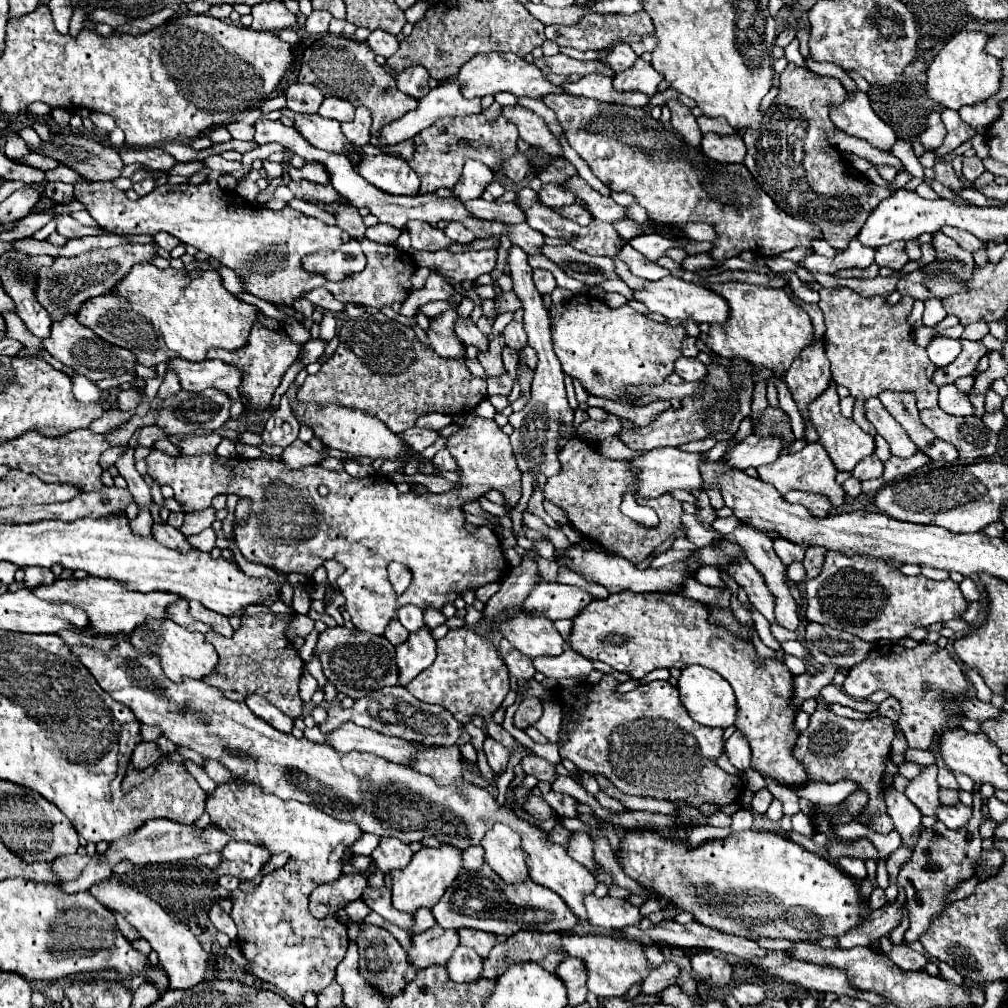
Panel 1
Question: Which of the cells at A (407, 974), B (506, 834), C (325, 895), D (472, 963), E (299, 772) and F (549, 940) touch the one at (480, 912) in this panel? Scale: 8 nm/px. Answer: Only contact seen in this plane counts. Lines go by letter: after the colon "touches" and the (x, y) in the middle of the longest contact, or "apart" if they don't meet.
A: apart
B: touches (501, 877)
C: apart
D: apart
E: touches (558, 895)
F: touches (534, 931)

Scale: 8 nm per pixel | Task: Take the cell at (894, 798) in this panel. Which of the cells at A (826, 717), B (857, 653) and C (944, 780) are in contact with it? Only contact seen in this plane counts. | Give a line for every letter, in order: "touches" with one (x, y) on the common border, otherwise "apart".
A: touches (887, 811)
B: apart
C: apart

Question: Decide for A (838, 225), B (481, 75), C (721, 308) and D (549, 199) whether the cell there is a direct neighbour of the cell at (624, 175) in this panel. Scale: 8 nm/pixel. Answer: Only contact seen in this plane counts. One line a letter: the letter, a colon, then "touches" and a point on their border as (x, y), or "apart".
A: touches (777, 203)
B: touches (551, 93)
C: apart
D: apart

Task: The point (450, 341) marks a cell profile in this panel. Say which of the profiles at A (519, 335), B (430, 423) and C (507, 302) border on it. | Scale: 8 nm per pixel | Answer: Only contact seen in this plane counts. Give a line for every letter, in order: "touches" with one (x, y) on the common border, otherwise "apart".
A: apart
B: apart
C: apart

